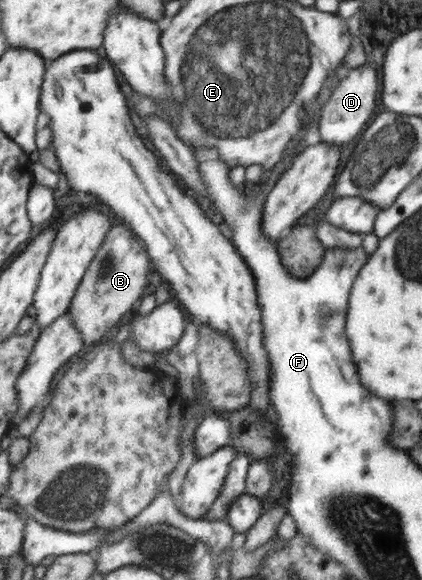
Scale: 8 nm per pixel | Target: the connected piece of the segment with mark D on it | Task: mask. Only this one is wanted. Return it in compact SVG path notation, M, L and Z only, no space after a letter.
M364 63L358 67L349 69L346 76L340 80L330 93L329 99L323 104L318 119L318 136L320 141L332 146L344 146L364 128L368 122L372 108L374 108L374 98L376 98L376 72L370 68L370 64Z

